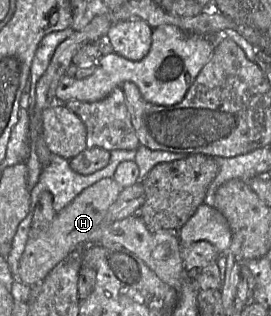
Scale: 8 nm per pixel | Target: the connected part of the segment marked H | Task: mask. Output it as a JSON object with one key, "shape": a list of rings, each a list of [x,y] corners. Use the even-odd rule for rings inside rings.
{"shape":[[[103,178],[84,189],[70,204],[57,212],[48,227],[43,230],[30,229],[17,280],[29,286],[39,284],[60,261],[79,247],[122,246],[139,257],[164,283],[178,290],[186,271],[175,231],[150,231],[138,214],[104,223],[108,209],[115,203],[121,190],[114,178]]]}

